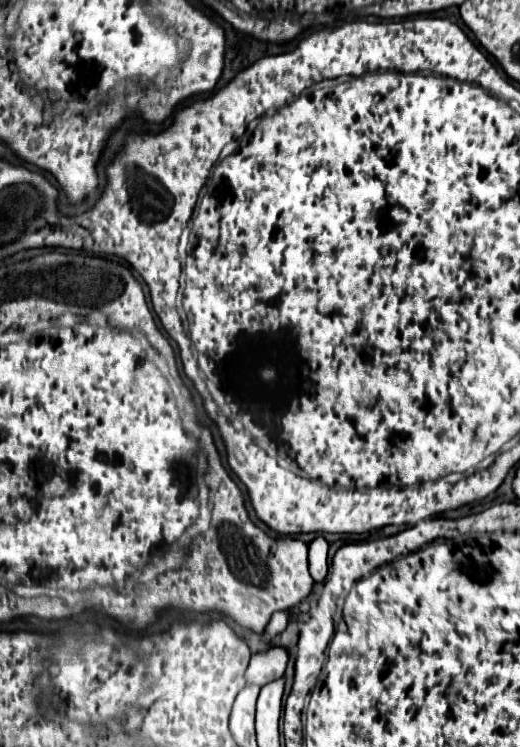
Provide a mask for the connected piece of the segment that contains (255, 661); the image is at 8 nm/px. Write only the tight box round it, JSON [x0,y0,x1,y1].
[247,646,289,684]

